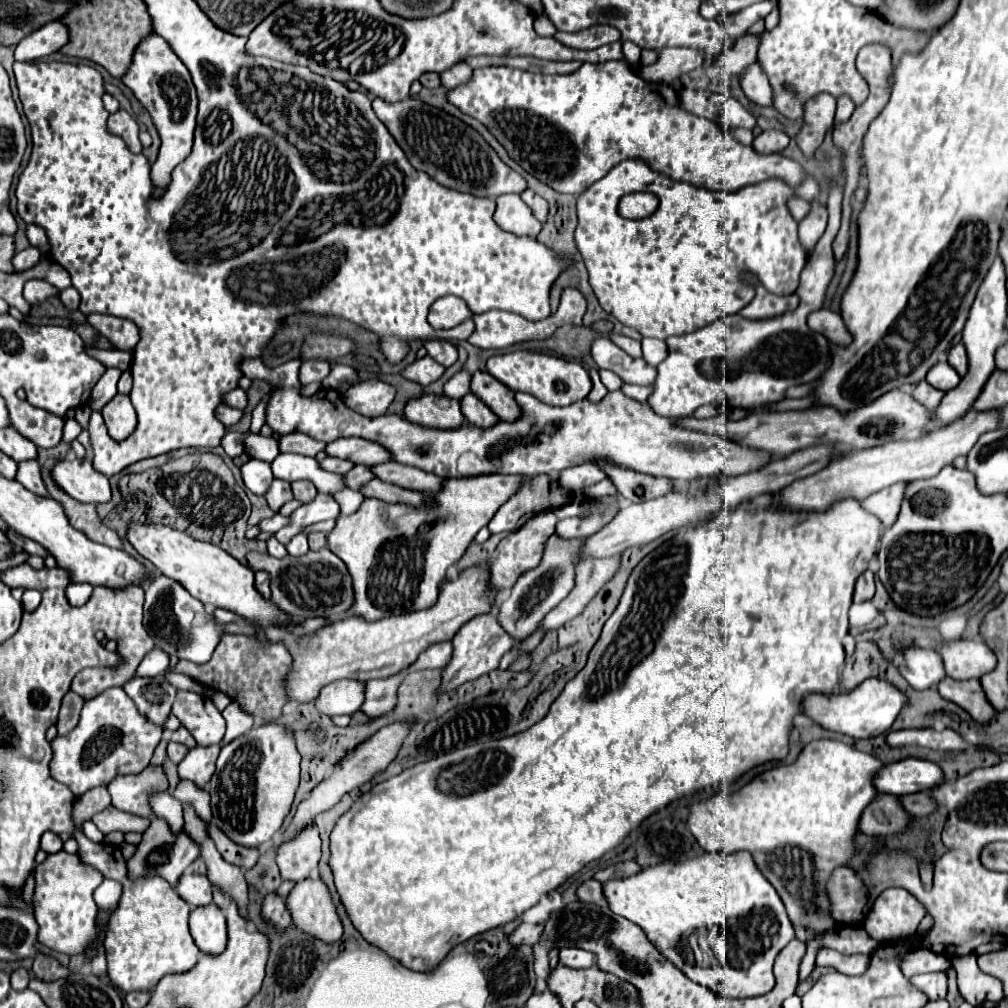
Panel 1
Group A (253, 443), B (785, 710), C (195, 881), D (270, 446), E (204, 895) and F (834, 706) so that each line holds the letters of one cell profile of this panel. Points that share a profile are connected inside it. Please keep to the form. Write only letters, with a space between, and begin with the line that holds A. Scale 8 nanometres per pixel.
A D
B
C E
F

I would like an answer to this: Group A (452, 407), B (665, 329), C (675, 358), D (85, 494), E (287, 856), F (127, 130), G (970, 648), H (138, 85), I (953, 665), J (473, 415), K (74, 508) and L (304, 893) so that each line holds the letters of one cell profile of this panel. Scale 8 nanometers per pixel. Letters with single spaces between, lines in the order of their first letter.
A
B
C
D
E
F
G I
H
J
K
L

